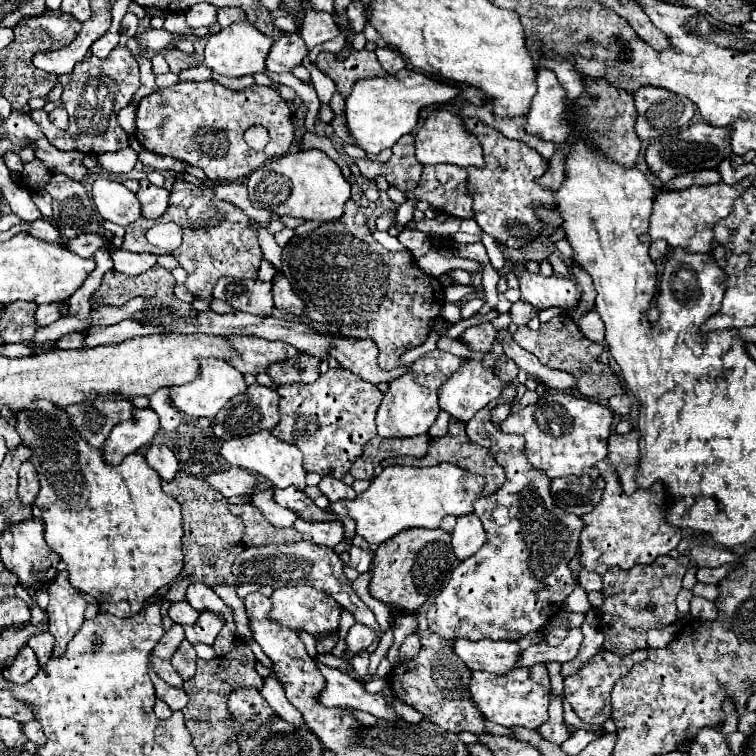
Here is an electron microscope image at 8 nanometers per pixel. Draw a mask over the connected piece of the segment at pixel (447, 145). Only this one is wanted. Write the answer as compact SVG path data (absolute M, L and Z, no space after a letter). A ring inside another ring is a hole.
M432 109L420 131L416 133L416 157L424 165L436 165L436 163L450 163L458 167L480 167L484 165L482 159L482 147L478 139L468 131L460 115L454 115L446 109Z

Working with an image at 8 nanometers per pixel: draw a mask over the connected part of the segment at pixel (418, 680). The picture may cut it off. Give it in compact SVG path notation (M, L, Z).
M418 631L418 637L422 645L420 653L414 659L398 661L390 677L386 677L394 697L420 711L428 721L432 721L444 731L468 731L474 735L482 735L484 731L488 731L484 727L482 711L472 703L472 695L468 695L472 671L468 671L468 667L460 663L460 657L456 657L452 647L448 647L452 645L452 639L440 639L440 635L432 631Z

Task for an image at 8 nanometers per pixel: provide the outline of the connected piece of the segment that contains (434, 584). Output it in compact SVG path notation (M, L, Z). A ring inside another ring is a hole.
M442 529L402 531L374 551L370 595L382 603L392 603L404 611L418 611L428 599L436 597L456 565L450 533Z

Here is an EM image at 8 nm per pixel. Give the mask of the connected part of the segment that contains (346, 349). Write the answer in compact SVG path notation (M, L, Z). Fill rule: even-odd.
M330 337L330 339L334 343L332 357L336 357L344 369L352 371L364 381L380 385L400 377L404 371L404 367L396 367L392 371L380 369L378 349L374 343L370 343L370 339L348 339L348 337Z

